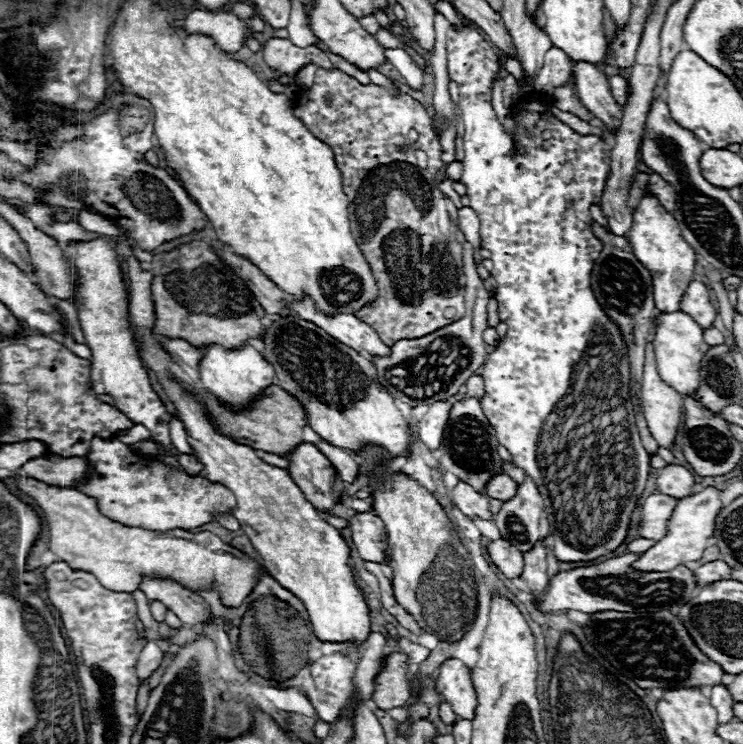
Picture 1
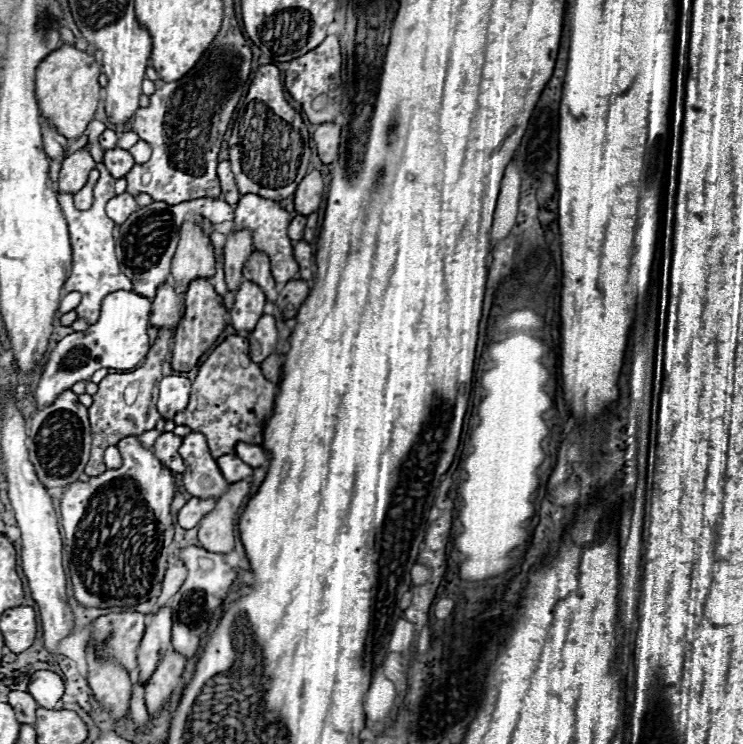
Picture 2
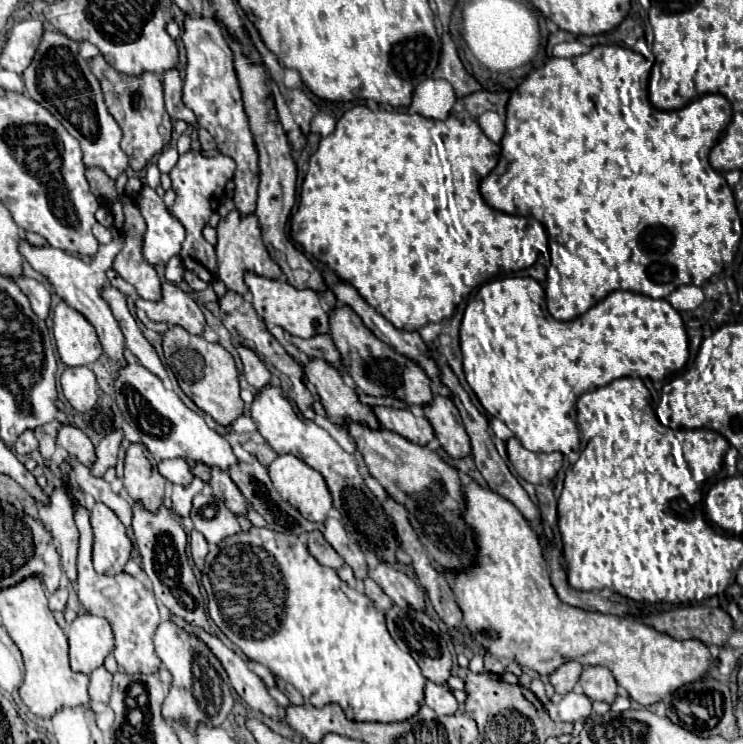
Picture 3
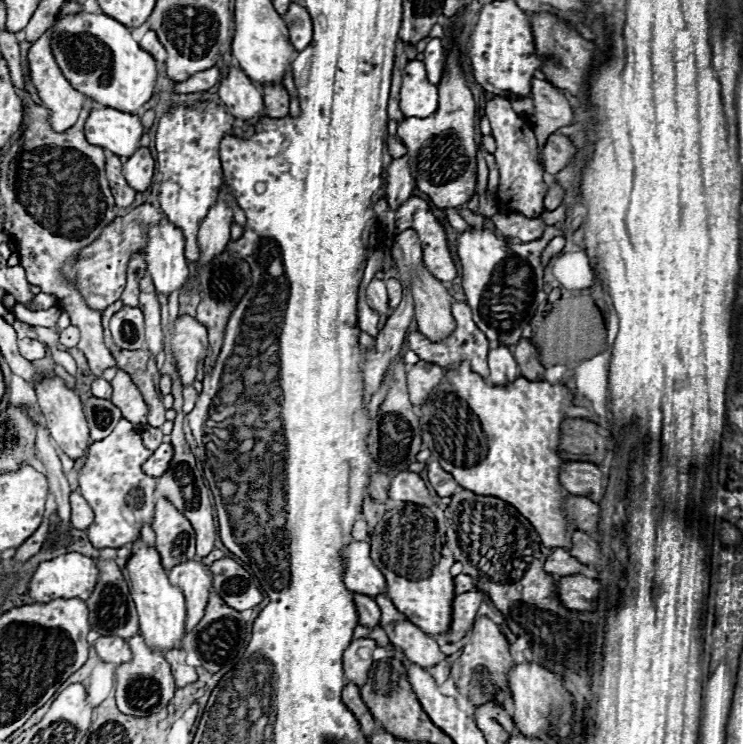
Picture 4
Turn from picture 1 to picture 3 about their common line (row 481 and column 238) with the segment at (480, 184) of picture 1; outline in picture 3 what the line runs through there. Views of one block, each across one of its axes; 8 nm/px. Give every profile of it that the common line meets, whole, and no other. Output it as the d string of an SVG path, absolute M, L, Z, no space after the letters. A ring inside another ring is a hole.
M252 526L248 532L238 532L234 536L224 538L218 548L216 548L216 556L208 556L206 558L206 576L212 584L212 592L214 592L214 606L210 610L212 618L216 620L218 628L254 662L264 664L266 668L270 668L272 672L276 672L280 678L284 678L286 682L290 682L302 696L306 704L312 704L316 708L336 702L340 704L340 708L344 710L348 720L356 720L356 722L402 722L406 718L412 718L418 710L420 704L424 700L424 684L426 678L422 676L418 664L414 662L414 658L410 656L410 652L402 652L396 642L390 638L388 630L386 630L386 620L384 620L384 612L378 610L372 600L368 596L364 596L358 590L348 588L336 574L336 570L332 568L324 568L320 564L316 564L316 560L312 560L312 556L308 556L308 548L306 544L298 538L298 536L284 536L278 532L272 532L268 528L258 528Z

